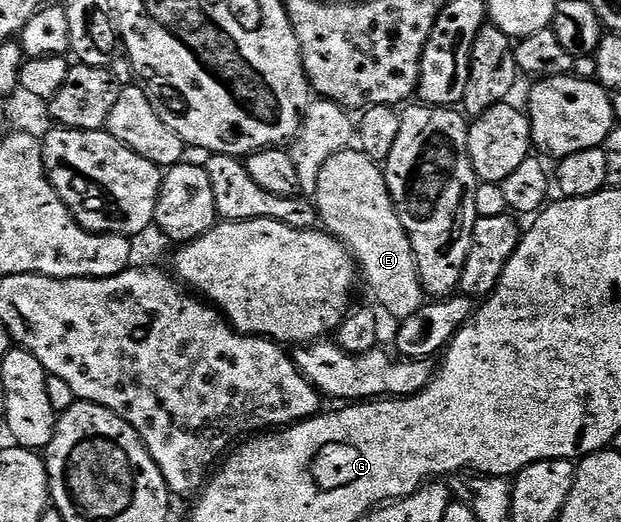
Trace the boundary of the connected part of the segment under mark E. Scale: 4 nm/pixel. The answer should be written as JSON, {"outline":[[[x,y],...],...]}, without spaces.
{"outline":[[[346,147],[320,162],[318,169],[315,208],[320,224],[349,248],[374,299],[398,322],[406,321],[421,309],[427,294],[421,288],[411,239],[385,186],[382,166],[360,148]]]}

